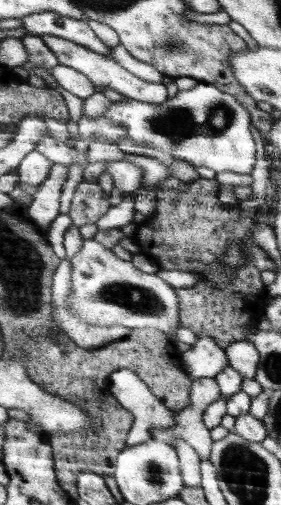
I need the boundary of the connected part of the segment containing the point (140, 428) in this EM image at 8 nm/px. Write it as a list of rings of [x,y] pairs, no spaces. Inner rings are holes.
[[[120,369],[110,376],[112,397],[134,414],[134,426],[127,445],[136,446],[152,438],[154,428],[172,428],[174,412],[164,406],[134,372]]]

